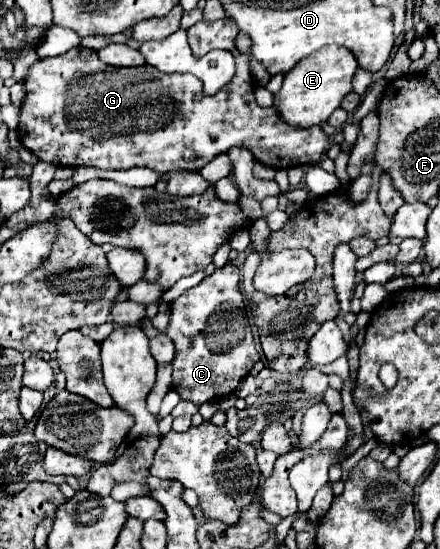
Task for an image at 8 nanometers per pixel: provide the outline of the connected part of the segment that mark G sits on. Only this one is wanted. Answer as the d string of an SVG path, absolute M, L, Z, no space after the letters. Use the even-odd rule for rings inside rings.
M232 19L200 21L187 31L192 53L204 55L212 49L228 49L236 57L236 75L224 85L216 95L206 95L202 81L186 73L164 73L152 65L140 67L112 67L98 59L98 53L86 47L74 47L64 55L48 57L36 61L28 71L28 81L24 81L26 99L20 107L18 135L26 149L30 149L40 161L48 161L56 167L78 167L90 165L100 169L130 169L130 167L150 167L160 175L172 169L198 171L208 161L224 155L232 147L240 145L252 151L254 159L272 165L274 169L290 169L296 165L314 165L330 147L330 137L318 127L300 129L286 123L276 107L260 107L254 99L254 83L250 75L250 55L236 49L234 39L238 35L236 23ZM186 149L196 153L194 161L186 161L182 155Z

